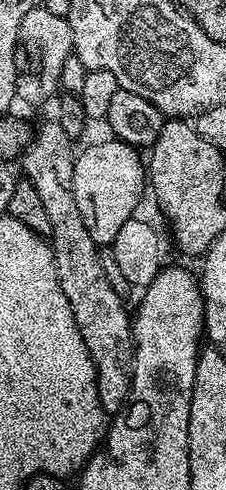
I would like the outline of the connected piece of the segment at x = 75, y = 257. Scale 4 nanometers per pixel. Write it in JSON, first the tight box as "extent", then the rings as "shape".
{"extent":[21,119,134,415],"shape":[[[51,119],[51,121],[45,122],[39,130],[36,128],[34,132],[32,132],[31,142],[27,144],[27,148],[24,149],[21,154],[21,162],[23,161],[22,176],[26,178],[26,180],[31,181],[33,187],[37,189],[37,194],[42,200],[42,206],[45,207],[46,217],[48,217],[49,224],[52,228],[49,236],[49,244],[54,255],[54,265],[57,267],[58,281],[61,283],[61,289],[65,293],[65,297],[69,299],[70,308],[74,313],[74,321],[83,339],[84,346],[94,362],[100,405],[107,415],[114,415],[120,412],[124,403],[127,401],[128,391],[132,385],[132,363],[134,361],[134,341],[131,333],[132,320],[130,312],[128,311],[127,313],[120,295],[113,289],[113,285],[105,271],[100,255],[100,253],[102,253],[100,246],[96,245],[93,235],[89,235],[89,230],[85,227],[85,219],[81,219],[81,211],[78,209],[77,199],[73,195],[73,167],[75,166],[77,153],[76,150],[71,150],[71,145],[73,145],[73,139],[69,135],[65,135],[65,131],[61,131],[58,120]]]}

